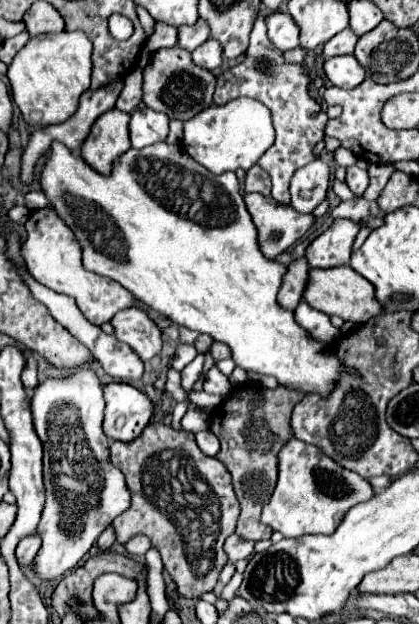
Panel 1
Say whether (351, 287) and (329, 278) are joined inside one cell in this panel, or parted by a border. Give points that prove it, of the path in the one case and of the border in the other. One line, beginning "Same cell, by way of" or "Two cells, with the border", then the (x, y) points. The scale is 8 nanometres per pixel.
Same cell, by way of (347, 291)

